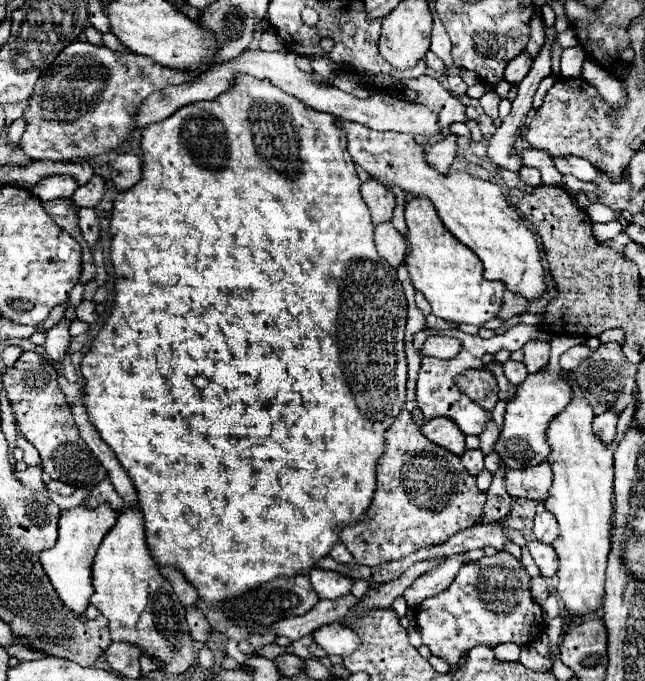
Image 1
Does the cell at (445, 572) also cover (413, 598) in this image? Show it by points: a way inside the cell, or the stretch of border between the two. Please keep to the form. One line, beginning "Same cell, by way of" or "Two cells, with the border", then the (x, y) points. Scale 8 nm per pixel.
Same cell, by way of (428, 584)

